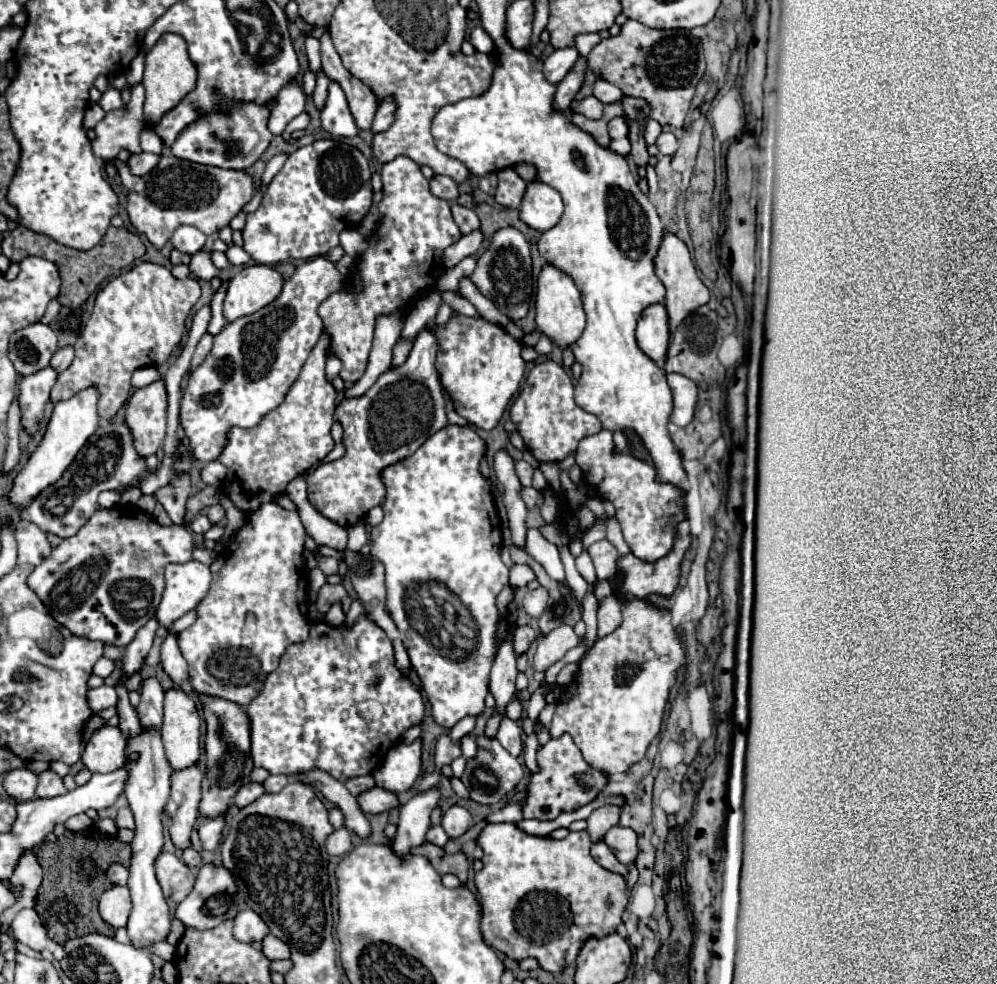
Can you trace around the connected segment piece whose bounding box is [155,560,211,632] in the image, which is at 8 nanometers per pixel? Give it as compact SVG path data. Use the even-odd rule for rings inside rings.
M195 560L185 564L169 564L165 568L165 584L167 586L155 612L155 620L169 632L175 620L197 608L197 604L207 596L211 572L209 566Z

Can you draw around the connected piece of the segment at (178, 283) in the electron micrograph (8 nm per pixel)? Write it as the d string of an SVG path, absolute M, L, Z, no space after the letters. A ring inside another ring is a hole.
M141 262L109 280L97 294L93 312L75 344L73 364L59 374L51 390L51 402L73 398L77 392L97 386L99 418L111 420L131 396L131 374L143 366L159 368L181 344L185 320L199 296L201 286L195 278L179 280L171 270L153 262Z

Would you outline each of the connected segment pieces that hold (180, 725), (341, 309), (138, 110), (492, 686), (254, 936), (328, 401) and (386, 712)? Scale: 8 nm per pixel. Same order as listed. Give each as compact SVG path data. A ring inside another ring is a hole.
M181 690L165 692L165 722L161 728L165 756L173 770L185 770L199 764L201 720L195 702Z
M395 158L393 162L383 164L381 178L383 178L383 200L379 202L379 212L381 212L383 220L381 220L381 226L369 236L369 248L365 250L365 254L361 254L357 258L357 272L363 278L363 292L355 294L351 290L351 284L347 284L343 290L339 290L337 294L331 294L319 306L319 314L323 318L325 330L329 330L329 334L333 334L331 352L335 352L343 360L341 378L351 380L351 382L357 382L365 372L367 358L371 352L375 318L379 314L389 314L395 310L407 312L415 304L419 290L429 292L435 286L437 278L445 272L445 266L441 260L443 250L461 238L461 232L459 232L457 224L453 222L449 202L445 202L429 192L429 180L421 174L419 166L413 160Z
M135 86L131 92L129 104L123 108L105 112L105 118L93 128L95 140L91 142L93 154L103 162L113 160L121 148L127 148L131 154L139 154L139 134L143 130L143 86Z
M509 630L509 638L501 644L501 650L495 656L491 676L489 676L489 692L495 698L495 712L487 720L485 726L485 736L495 738L499 722L505 716L505 708L515 696L515 678L517 678L517 666L515 666L515 654L513 654L513 644L511 644L513 630Z
M241 910L233 920L233 936L239 942L255 942L263 940L269 934L269 926L261 920L261 916L253 910Z
M323 332L283 404L269 412L257 426L229 432L229 446L223 450L219 462L227 466L225 490L239 510L255 512L263 502L271 502L273 494L285 492L285 486L295 476L321 462L333 450L335 442L331 438L331 426L337 392L325 376L329 346L331 336Z
M363 612L351 626L311 624L309 640L291 644L281 656L279 668L269 674L261 694L247 706L251 718L251 758L269 774L293 776L301 770L321 768L345 782L353 776L371 774L401 734L423 722L425 704L419 688L395 666L389 636Z

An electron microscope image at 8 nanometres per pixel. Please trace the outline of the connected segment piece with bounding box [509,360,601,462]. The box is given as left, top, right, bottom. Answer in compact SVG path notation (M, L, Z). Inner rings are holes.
M553 360L541 362L529 372L523 384L523 392L513 402L509 416L517 426L517 432L521 434L525 446L539 462L561 462L571 452L575 452L581 438L597 434L601 430L601 422L575 404L571 375Z

